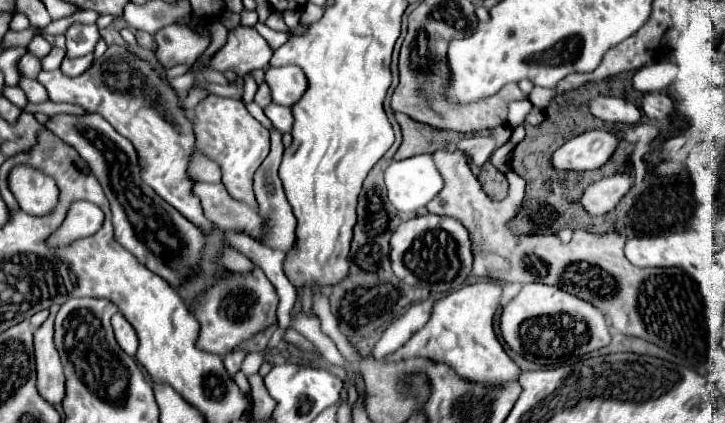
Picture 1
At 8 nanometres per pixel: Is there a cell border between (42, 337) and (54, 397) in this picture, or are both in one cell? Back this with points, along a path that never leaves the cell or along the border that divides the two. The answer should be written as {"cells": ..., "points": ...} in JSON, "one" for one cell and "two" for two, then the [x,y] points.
{"cells":"one","points":[[50,365]]}

